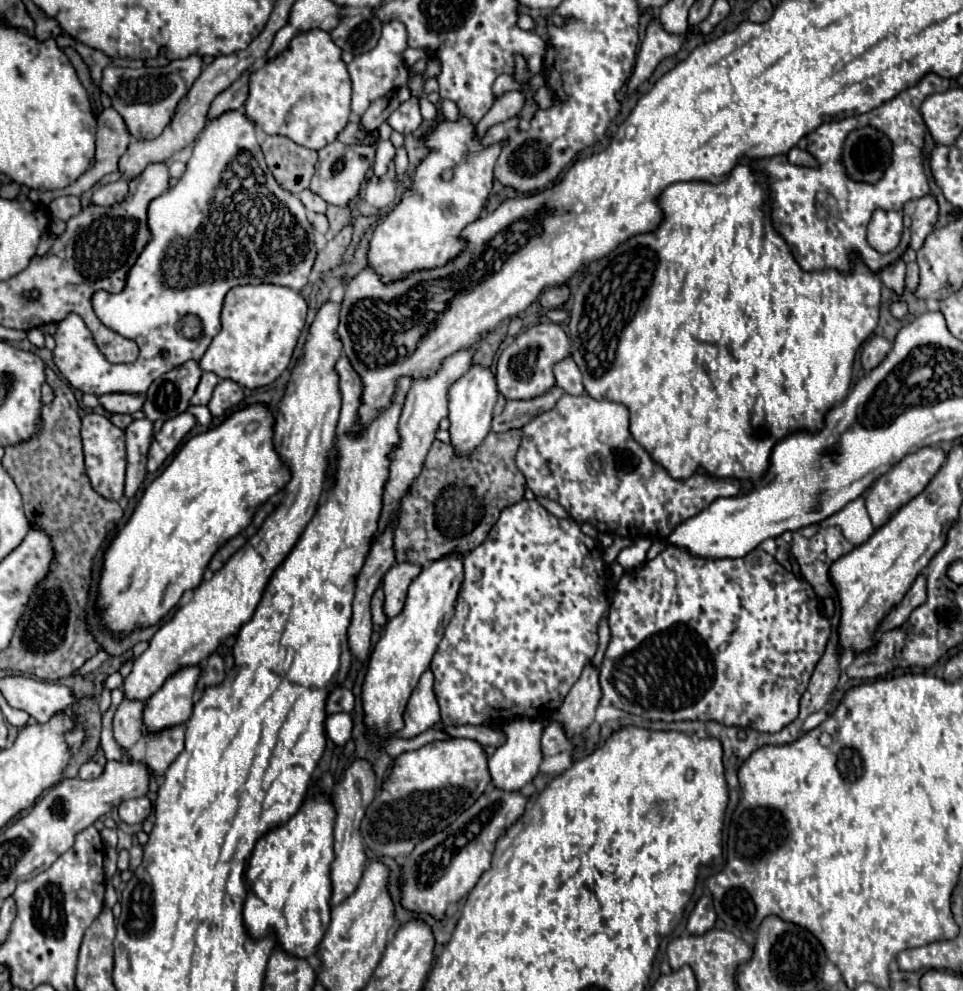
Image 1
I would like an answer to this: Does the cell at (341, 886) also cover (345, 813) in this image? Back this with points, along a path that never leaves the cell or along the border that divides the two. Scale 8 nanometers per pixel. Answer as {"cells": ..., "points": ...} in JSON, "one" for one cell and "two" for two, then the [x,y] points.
{"cells":"one","points":[[338,886],[344,863],[347,846]]}

